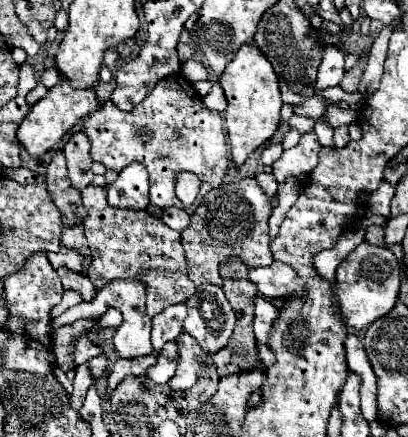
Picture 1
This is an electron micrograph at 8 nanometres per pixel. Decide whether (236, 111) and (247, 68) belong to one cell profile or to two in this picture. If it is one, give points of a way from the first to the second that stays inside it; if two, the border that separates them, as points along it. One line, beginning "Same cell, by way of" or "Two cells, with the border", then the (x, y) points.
Same cell, by way of (243, 91)

